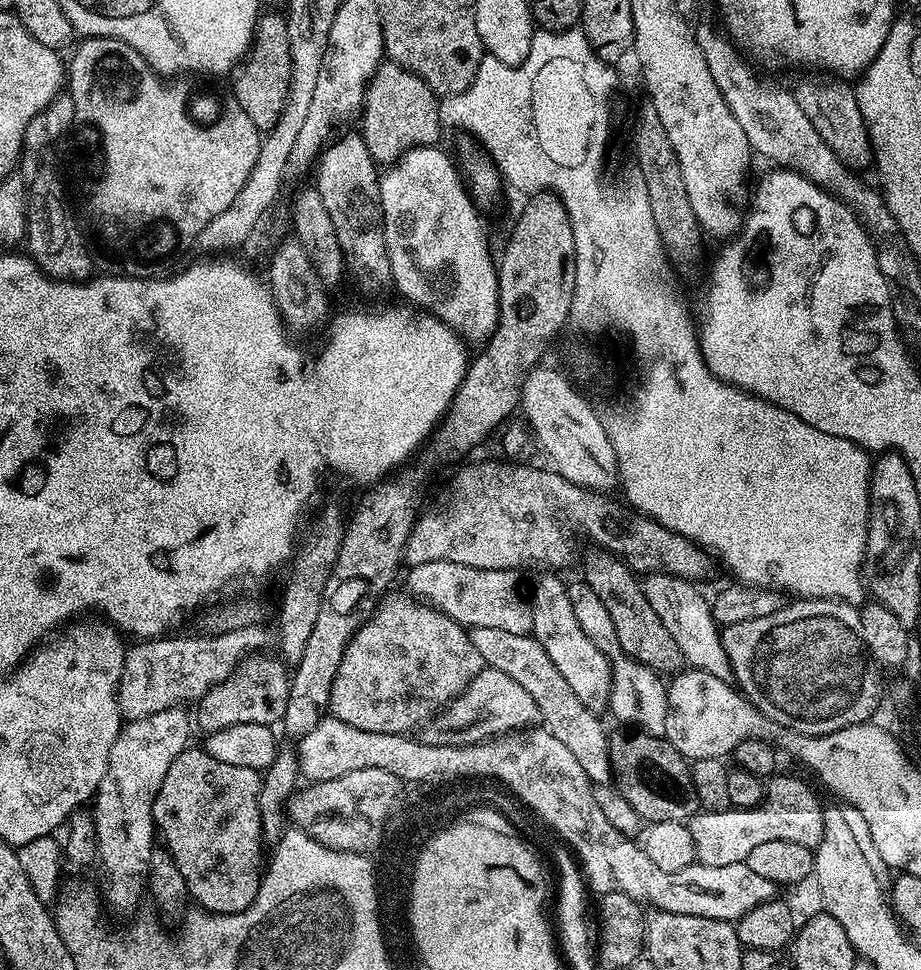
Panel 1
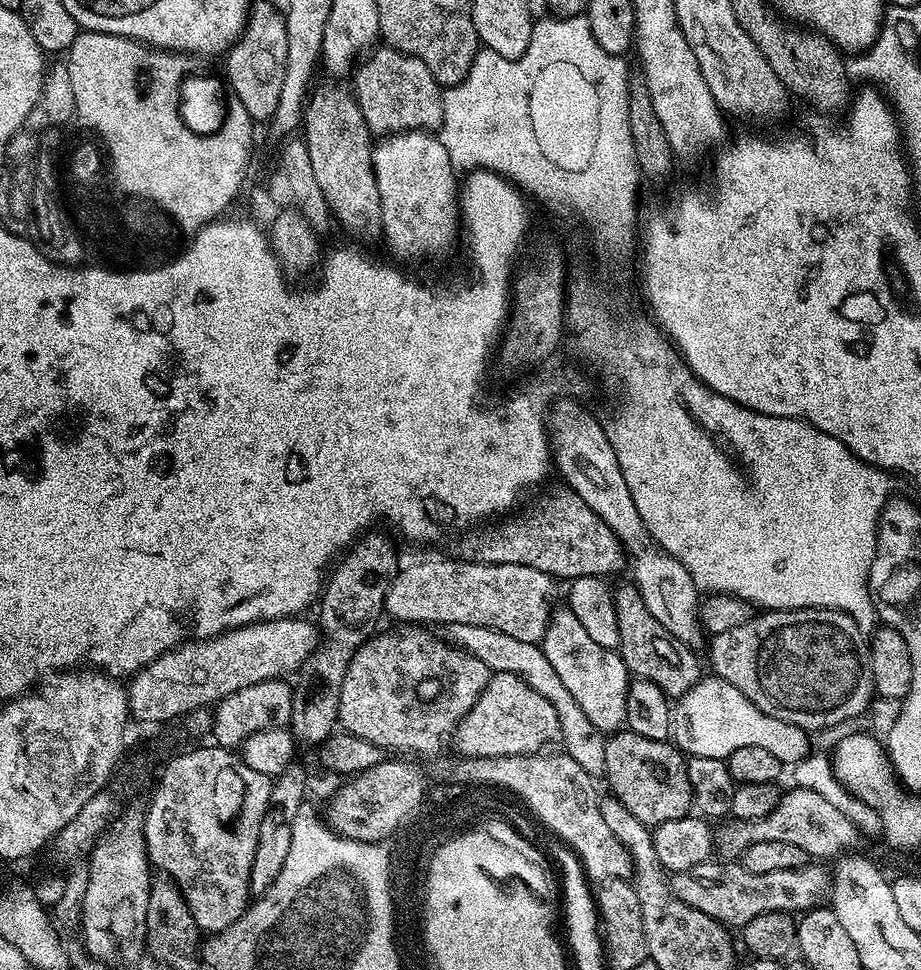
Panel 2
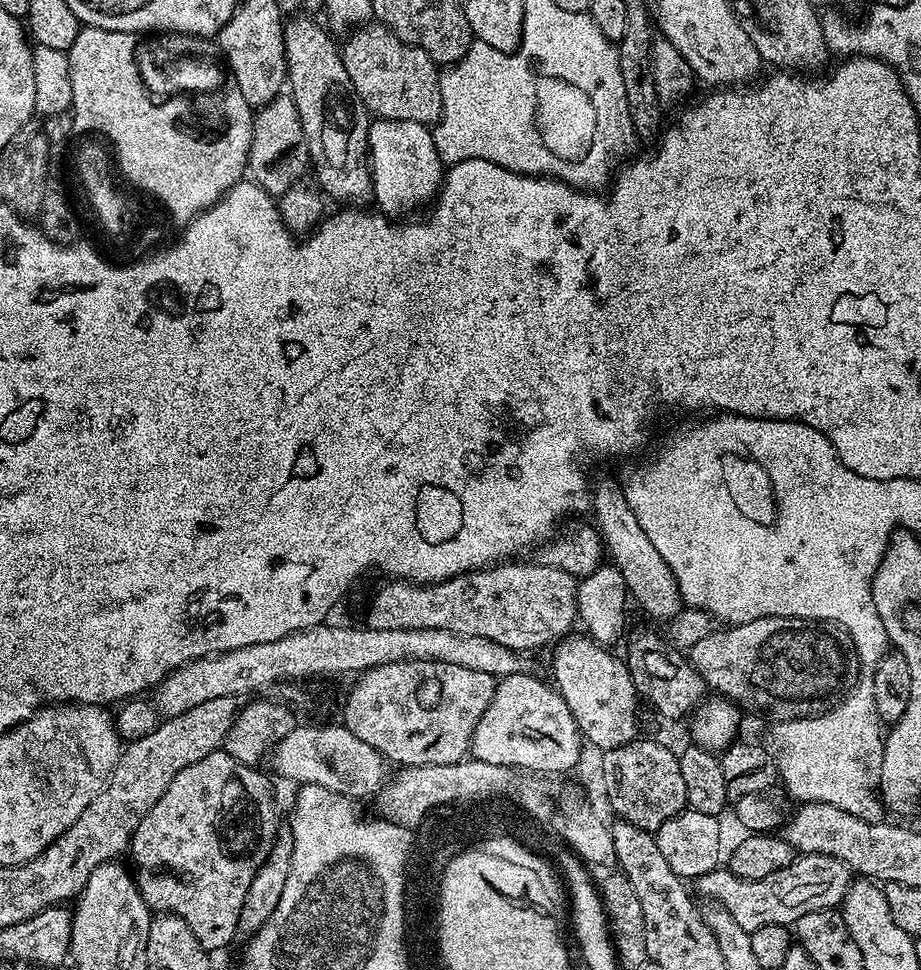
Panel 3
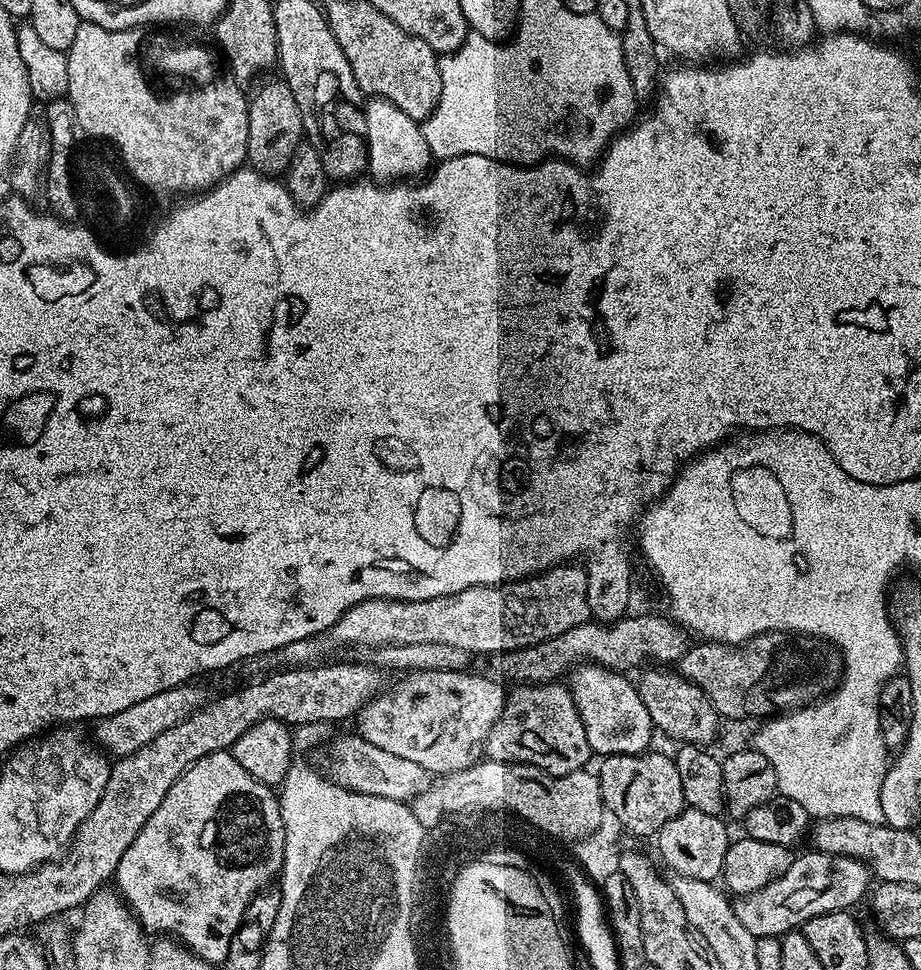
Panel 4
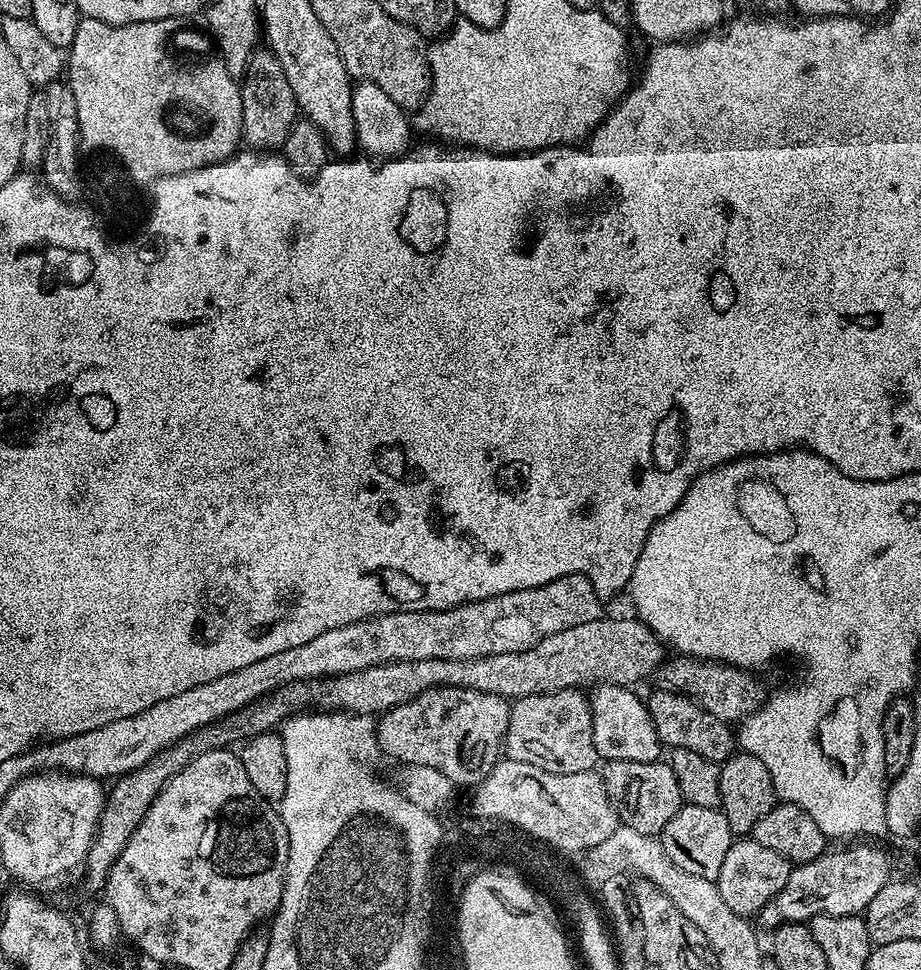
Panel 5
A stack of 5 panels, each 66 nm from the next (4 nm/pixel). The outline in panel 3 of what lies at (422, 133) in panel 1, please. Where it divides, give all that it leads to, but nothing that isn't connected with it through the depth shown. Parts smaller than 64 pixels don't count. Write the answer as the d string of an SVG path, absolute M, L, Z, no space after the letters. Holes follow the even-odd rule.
M369 22L347 33L340 57L350 74L356 99L364 103L373 117L419 120L432 126L442 114L441 69L418 46L402 42L384 24Z

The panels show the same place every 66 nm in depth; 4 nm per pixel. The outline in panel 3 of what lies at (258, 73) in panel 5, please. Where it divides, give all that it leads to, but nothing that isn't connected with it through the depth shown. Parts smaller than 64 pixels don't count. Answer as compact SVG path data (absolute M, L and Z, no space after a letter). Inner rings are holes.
M281 94L253 115L250 154L247 175L251 183L266 190L272 197L279 198L290 190L290 186L305 179L304 171L310 168L308 142L301 126L301 118L291 95Z

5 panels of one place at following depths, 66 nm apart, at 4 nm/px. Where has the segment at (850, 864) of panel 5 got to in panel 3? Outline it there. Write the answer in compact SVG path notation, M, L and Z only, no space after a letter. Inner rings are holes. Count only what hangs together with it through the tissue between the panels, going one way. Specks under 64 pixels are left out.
M800 854L794 862L790 862L790 866L782 866L782 870L766 874L766 878L738 878L727 867L718 866L695 877L694 884L697 897L705 896L708 902L715 902L726 910L726 914L730 914L730 918L734 918L734 922L738 922L738 926L742 926L742 930L753 932L762 926L792 926L798 918L802 918L802 914L810 914L810 910L843 905L844 896L853 879L852 869L838 858L822 854Z

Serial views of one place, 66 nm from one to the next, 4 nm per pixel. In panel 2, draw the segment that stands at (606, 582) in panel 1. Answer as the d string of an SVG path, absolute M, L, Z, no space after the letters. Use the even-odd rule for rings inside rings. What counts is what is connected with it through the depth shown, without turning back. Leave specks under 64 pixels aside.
M617 583L612 597L614 614L618 614L618 651L629 673L635 679L654 682L654 686L658 686L669 698L679 698L686 694L686 690L690 690L690 686L694 686L702 678L697 653L678 638L674 638L674 634L670 634L670 630L666 630L666 626L662 626L662 622L658 622L658 618L654 618L650 610L646 610L646 602L642 602L635 584Z

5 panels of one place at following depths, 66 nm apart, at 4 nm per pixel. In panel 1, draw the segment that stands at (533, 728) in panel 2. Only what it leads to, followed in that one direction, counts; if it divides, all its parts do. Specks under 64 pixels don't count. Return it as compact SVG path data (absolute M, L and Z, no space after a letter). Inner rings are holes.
M485 666L468 683L461 696L453 698L447 708L440 709L423 725L422 739L425 744L438 746L480 744L483 740L493 740L495 736L507 736L509 732L527 730L539 720L538 706L534 706L534 698L526 694L525 688L518 686L514 678L502 674L502 670Z

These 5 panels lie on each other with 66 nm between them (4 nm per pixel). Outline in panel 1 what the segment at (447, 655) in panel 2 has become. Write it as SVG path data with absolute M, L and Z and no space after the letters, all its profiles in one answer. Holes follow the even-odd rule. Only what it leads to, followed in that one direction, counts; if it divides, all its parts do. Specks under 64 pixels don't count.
M393 591L391 594L385 596L383 600L381 600L380 605L376 608L376 611L373 612L372 615L364 621L364 625L362 625L359 630L357 630L357 632L355 632L350 638L350 642L348 643L348 645L346 646L346 650L342 654L342 662L338 666L338 674L334 674L334 686L330 690L330 702L328 703L331 715L338 717L342 722L347 722L350 726L358 726L358 730L370 730L374 734L408 734L413 731L411 728L417 727L416 729L419 729L421 725L431 720L432 717L440 711L440 709L447 708L449 702L451 702L453 698L455 698L456 696L461 696L466 690L466 686L468 685L468 683L470 683L470 681L473 680L473 678L476 677L476 675L479 674L479 672L486 666L484 663L484 659L482 658L482 654L478 654L478 649L474 646L474 642L472 641L469 629L465 628L464 625L459 624L458 622L454 622L451 618L449 618L449 616L439 612L437 608L432 608L430 605L425 604L424 601L417 600L416 597L407 595L403 591L400 591L401 593L395 592L396 591Z

